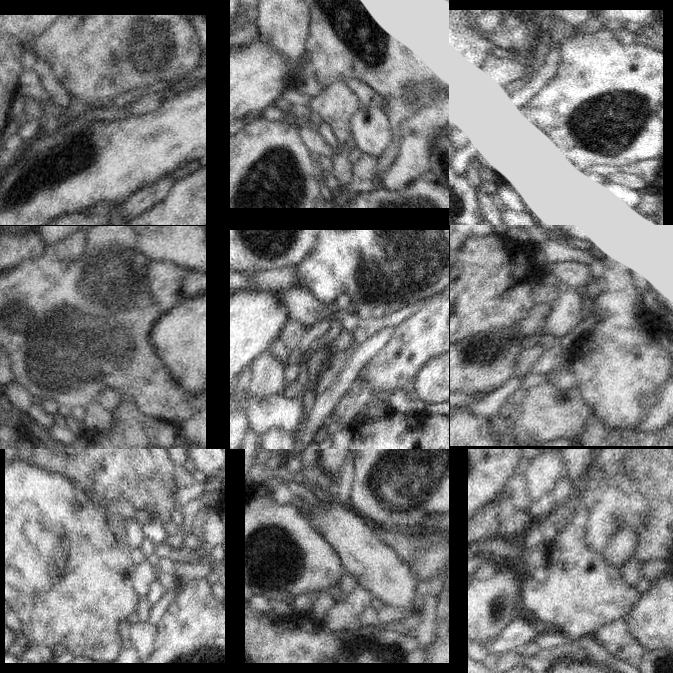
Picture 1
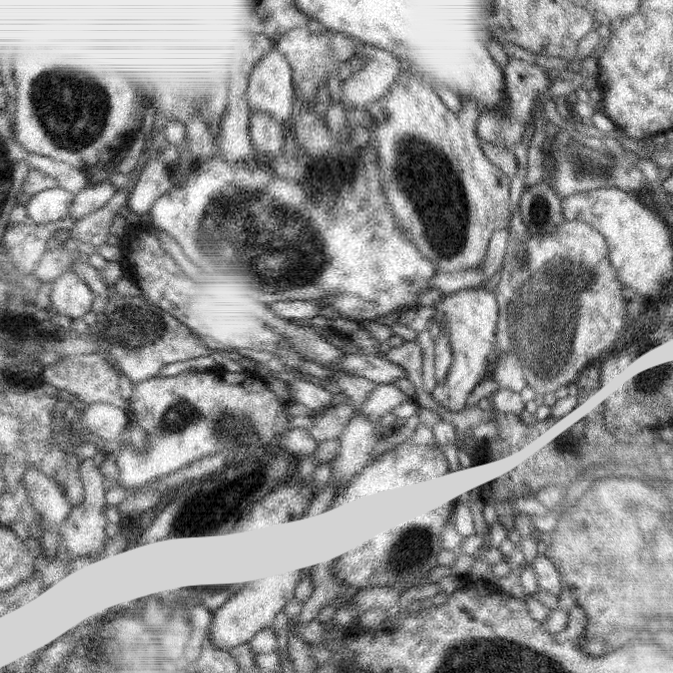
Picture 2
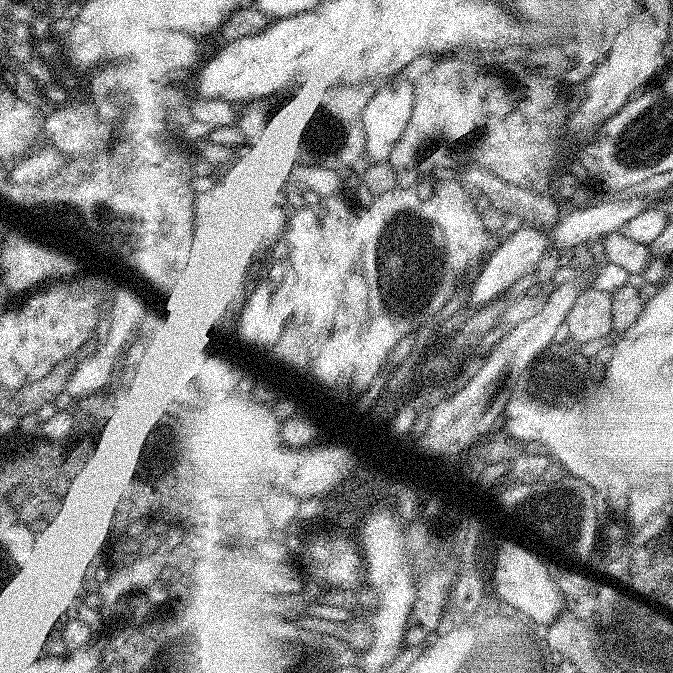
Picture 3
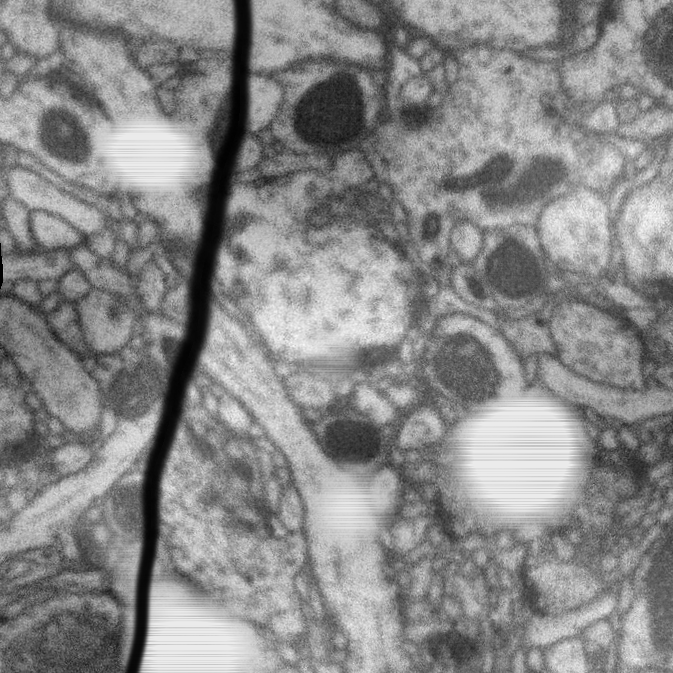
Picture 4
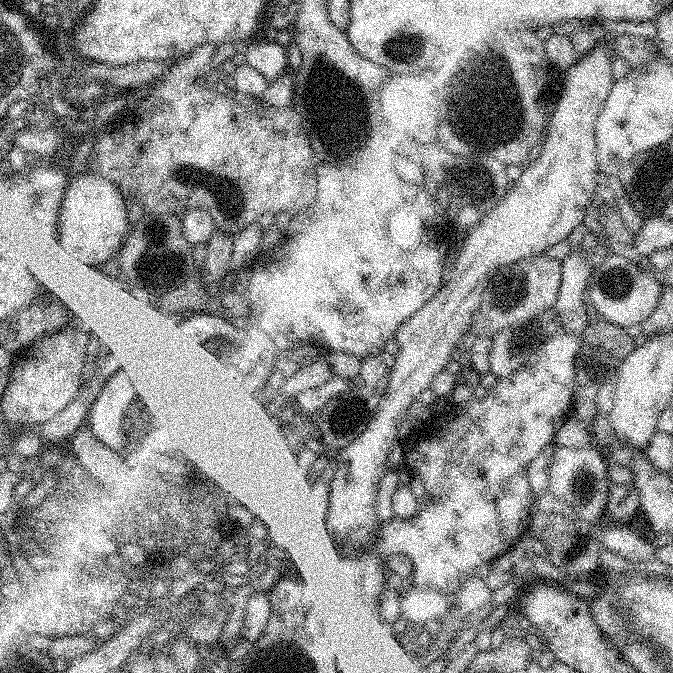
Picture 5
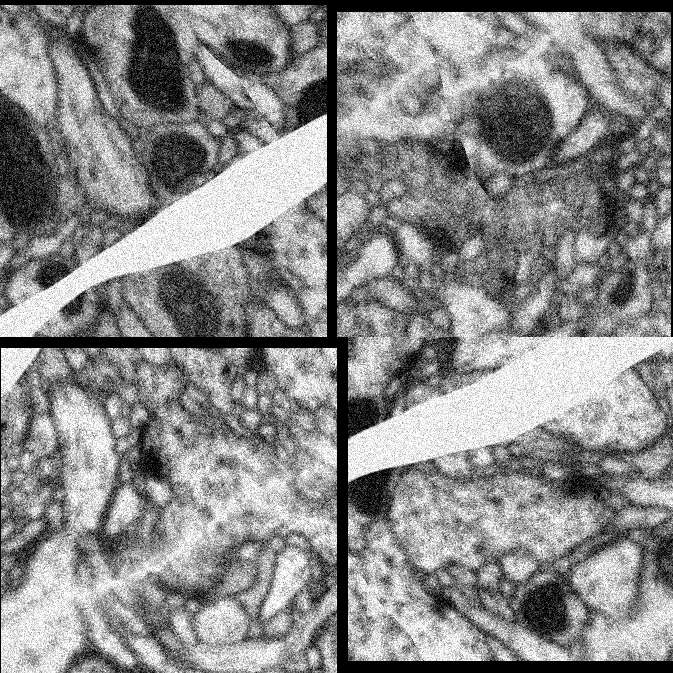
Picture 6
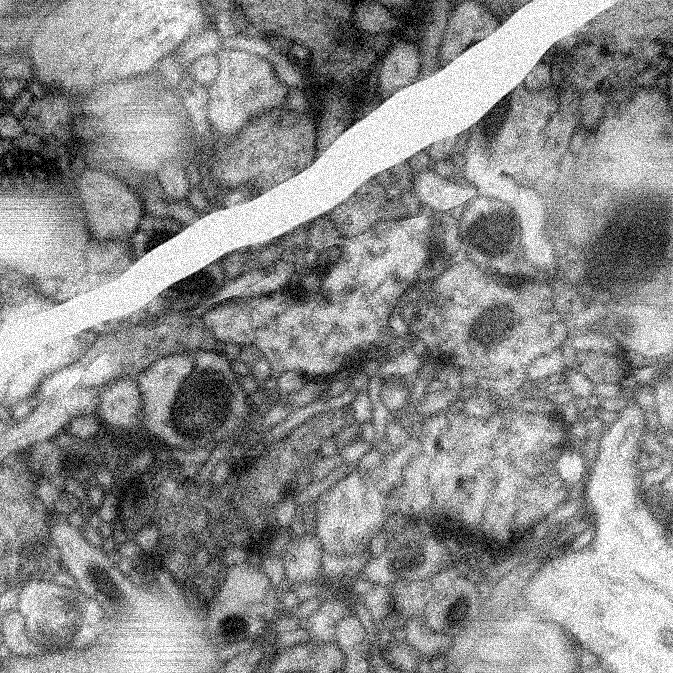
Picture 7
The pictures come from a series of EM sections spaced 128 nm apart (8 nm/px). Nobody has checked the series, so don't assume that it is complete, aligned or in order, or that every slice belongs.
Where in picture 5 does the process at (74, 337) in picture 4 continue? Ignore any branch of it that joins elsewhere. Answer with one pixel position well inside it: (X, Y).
(665, 318)

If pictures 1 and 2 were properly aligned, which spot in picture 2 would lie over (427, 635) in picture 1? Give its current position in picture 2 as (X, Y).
(232, 650)

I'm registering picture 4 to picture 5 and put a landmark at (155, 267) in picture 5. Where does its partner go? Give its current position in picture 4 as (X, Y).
(507, 271)

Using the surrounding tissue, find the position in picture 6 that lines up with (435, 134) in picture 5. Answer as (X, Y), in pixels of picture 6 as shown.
(211, 118)

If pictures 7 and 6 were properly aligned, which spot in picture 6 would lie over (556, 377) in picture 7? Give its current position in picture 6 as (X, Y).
(153, 380)

